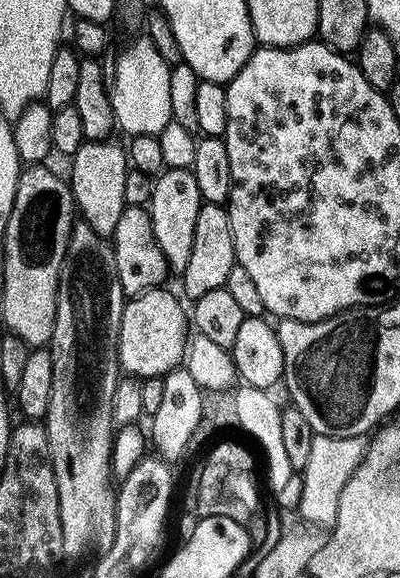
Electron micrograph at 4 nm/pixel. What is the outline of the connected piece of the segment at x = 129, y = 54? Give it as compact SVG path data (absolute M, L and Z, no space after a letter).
M140 35L129 41L132 42L121 51L116 61L116 70L110 73L110 96L116 129L128 137L155 137L172 122L170 66L148 36Z

